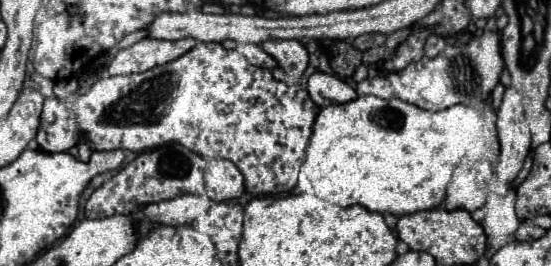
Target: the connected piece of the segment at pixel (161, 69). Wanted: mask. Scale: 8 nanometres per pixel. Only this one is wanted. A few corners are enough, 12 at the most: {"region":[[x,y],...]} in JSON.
{"region":[[219,43],[99,77],[39,149],[181,143],[289,193],[319,107]]}

